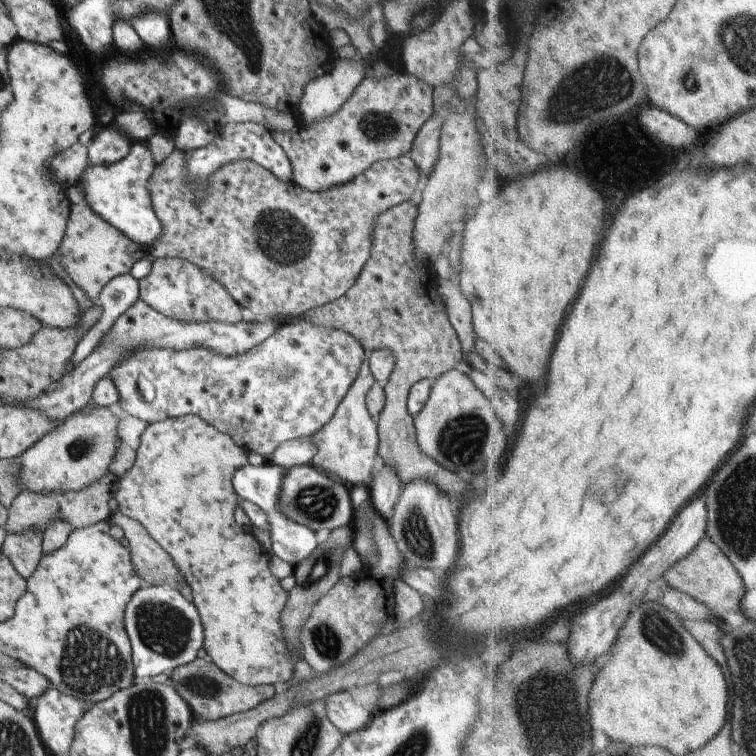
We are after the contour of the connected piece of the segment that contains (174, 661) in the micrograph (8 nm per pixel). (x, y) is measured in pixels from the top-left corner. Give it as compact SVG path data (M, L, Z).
M142 585L127 605L125 628L132 646L135 683L149 682L154 676L170 674L173 669L193 662L205 640L205 627L193 602L186 600L178 589L170 589L167 585Z

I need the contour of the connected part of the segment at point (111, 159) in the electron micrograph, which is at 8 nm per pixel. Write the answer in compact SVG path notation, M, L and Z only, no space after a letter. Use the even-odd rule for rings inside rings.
M110 124L100 128L97 133L87 147L89 164L103 166L124 161L134 144L131 138Z

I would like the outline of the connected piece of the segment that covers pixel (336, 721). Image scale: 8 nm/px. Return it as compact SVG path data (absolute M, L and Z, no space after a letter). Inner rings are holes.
M346 691L332 694L325 702L328 719L342 735L362 731L370 725L372 718Z

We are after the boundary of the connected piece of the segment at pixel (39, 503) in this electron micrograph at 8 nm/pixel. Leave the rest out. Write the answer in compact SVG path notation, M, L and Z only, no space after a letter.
M108 472L98 483L92 487L80 490L76 493L52 493L35 494L29 491L20 492L16 499L12 502L10 508L7 509L8 519L5 530L9 534L24 533L28 530L38 530L40 533L46 532L46 528L52 522L64 520L72 525L73 530L82 529L93 526L98 522L108 520L110 516L108 502L115 493L117 485L116 476Z

